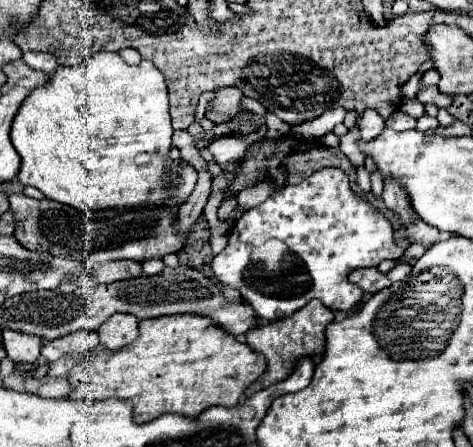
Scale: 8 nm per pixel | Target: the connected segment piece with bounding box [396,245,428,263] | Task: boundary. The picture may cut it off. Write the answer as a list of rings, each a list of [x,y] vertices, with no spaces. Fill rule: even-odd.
[[[410,245],[410,247],[404,251],[404,255],[402,255],[400,259],[396,259],[396,263],[406,263],[406,261],[410,261],[410,259],[418,259],[418,257],[422,257],[422,255],[426,253],[426,249],[428,249],[428,245]]]

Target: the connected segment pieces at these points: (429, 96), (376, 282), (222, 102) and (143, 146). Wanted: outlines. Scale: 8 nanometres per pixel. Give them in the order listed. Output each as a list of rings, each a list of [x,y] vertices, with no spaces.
[[[422,87],[416,95],[416,99],[422,103],[422,105],[436,105],[436,107],[448,107],[452,103],[452,97],[444,95],[438,91],[438,87]]]
[[[370,267],[370,269],[354,269],[350,275],[348,275],[348,281],[358,285],[364,293],[378,293],[380,289],[384,287],[390,287],[390,279],[380,273],[376,267]]]
[[[236,87],[214,89],[214,97],[210,101],[210,107],[206,109],[206,117],[214,123],[228,121],[230,117],[234,117],[242,111],[240,99],[242,99],[242,93]]]
[[[98,51],[76,67],[58,67],[42,87],[34,89],[18,109],[10,137],[22,159],[18,173],[22,185],[40,189],[46,199],[82,211],[96,211],[136,205],[182,205],[186,201],[198,175],[192,167],[182,173],[178,165],[168,163],[172,131],[168,89],[154,63],[142,59],[138,65],[128,65],[116,53]]]

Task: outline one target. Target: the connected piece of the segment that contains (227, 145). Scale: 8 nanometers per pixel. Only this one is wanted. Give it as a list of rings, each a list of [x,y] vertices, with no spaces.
[[[220,137],[214,139],[208,145],[208,149],[214,155],[214,161],[224,171],[234,171],[238,167],[238,161],[242,161],[242,153],[246,151],[246,141],[236,137]]]

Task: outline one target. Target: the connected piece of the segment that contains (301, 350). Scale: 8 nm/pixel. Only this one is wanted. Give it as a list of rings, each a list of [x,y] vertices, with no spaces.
[[[312,299],[306,307],[292,313],[290,317],[284,317],[284,319],[278,319],[278,321],[268,321],[268,323],[252,327],[246,333],[246,343],[250,345],[250,349],[254,349],[256,353],[262,353],[266,357],[266,371],[256,383],[252,383],[246,389],[246,397],[282,381],[282,379],[286,379],[298,357],[322,353],[324,351],[324,341],[322,341],[324,339],[324,329],[332,319],[334,319],[334,313],[320,299]]]

